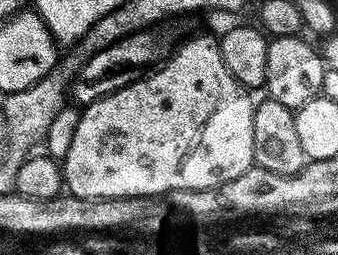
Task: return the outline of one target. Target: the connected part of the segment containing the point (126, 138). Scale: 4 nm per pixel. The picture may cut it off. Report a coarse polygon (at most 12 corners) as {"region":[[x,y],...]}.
{"region":[[220,43],[83,107],[67,193],[205,190],[254,165]]}

